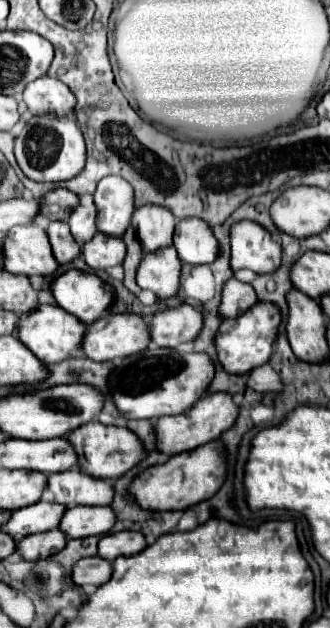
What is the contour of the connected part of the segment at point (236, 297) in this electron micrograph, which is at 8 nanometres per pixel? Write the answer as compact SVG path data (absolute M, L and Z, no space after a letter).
M235 277L223 285L221 303L219 303L219 317L237 317L245 313L249 307L257 303L257 295L249 283L241 283Z

